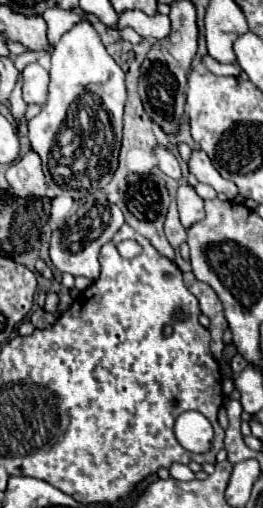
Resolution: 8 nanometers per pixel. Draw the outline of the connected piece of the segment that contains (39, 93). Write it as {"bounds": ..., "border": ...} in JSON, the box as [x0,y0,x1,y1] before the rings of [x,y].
{"bounds":[23,62,49,106],"border":[[[37,62],[29,64],[23,70],[23,100],[27,104],[45,106],[47,84],[49,84],[49,72],[45,68],[41,68]]]}

